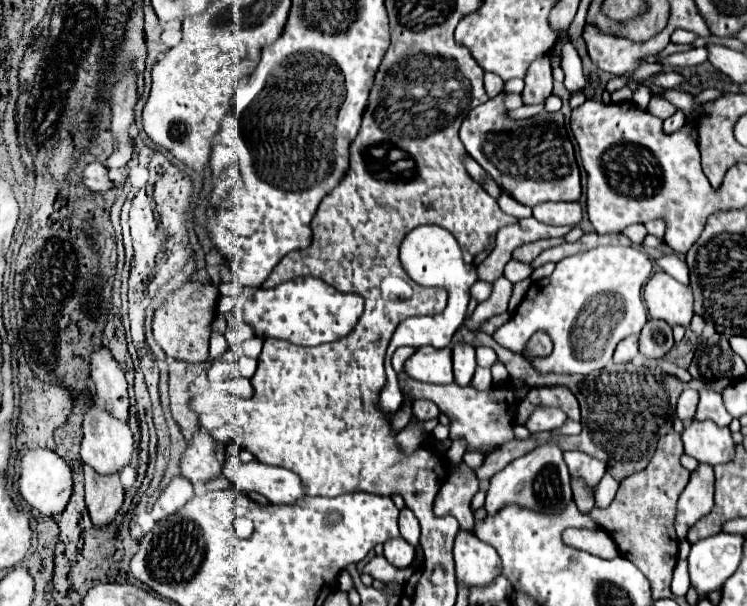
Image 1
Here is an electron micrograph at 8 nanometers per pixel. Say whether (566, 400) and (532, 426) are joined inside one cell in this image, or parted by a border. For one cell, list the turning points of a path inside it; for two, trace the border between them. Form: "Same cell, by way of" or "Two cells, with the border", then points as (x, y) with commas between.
Two cells, with the border (524, 425), (527, 418), (529, 418), (529, 414), (540, 405), (542, 407), (561, 408), (568, 417)

